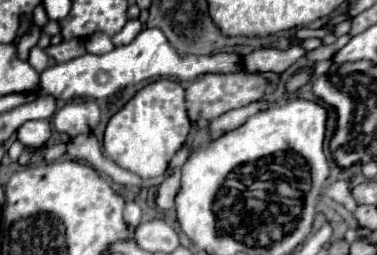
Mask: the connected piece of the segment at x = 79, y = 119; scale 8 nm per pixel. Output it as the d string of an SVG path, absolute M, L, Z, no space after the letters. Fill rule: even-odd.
M69 102L59 108L51 124L57 132L65 132L71 138L79 134L89 134L99 122L99 106L95 102ZM79 130L79 132L75 132Z

